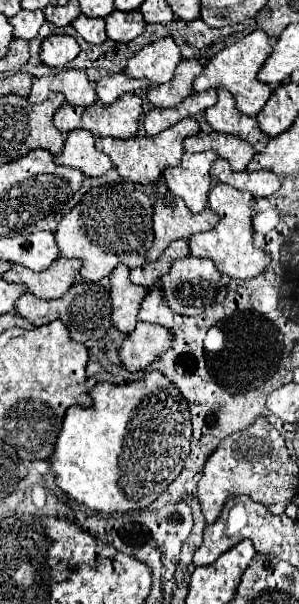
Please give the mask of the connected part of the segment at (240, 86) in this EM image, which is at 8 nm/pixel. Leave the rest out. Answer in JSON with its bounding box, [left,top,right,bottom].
[193,29,273,117]

